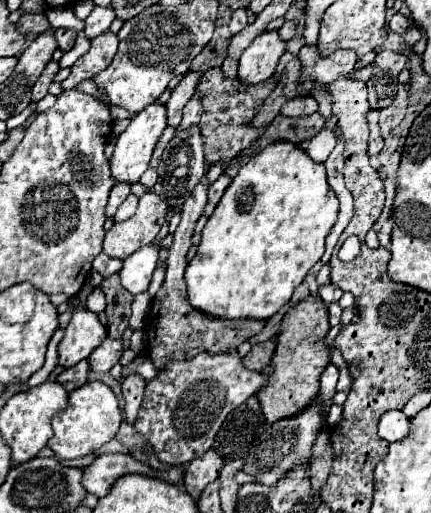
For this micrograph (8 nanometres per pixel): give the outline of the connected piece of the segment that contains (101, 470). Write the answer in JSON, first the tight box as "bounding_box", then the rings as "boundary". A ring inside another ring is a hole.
{"bounding_box":[84,453,184,497],"boundary":[[[128,453],[98,455],[96,461],[84,471],[84,487],[88,493],[94,493],[96,497],[104,497],[112,489],[112,485],[124,475],[148,475],[148,477],[164,479],[168,483],[178,483],[184,475],[184,465],[170,467],[168,471],[158,471],[146,467],[144,463],[140,463]]]}

